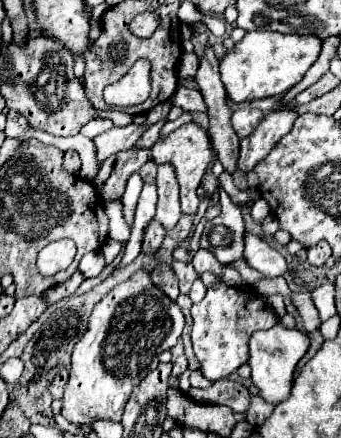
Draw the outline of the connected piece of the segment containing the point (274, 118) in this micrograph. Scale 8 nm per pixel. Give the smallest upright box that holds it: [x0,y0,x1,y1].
[238,105,298,173]

